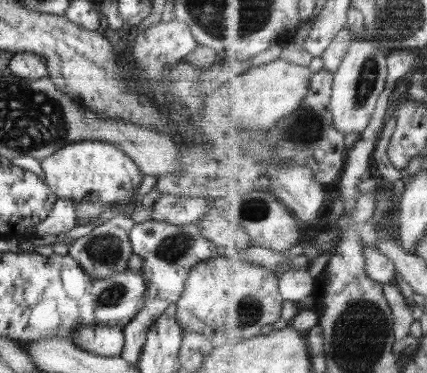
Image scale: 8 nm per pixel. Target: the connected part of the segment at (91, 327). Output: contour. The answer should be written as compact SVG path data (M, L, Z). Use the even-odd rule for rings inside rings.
M92 323L74 330L71 340L83 350L106 357L122 354L124 329Z

